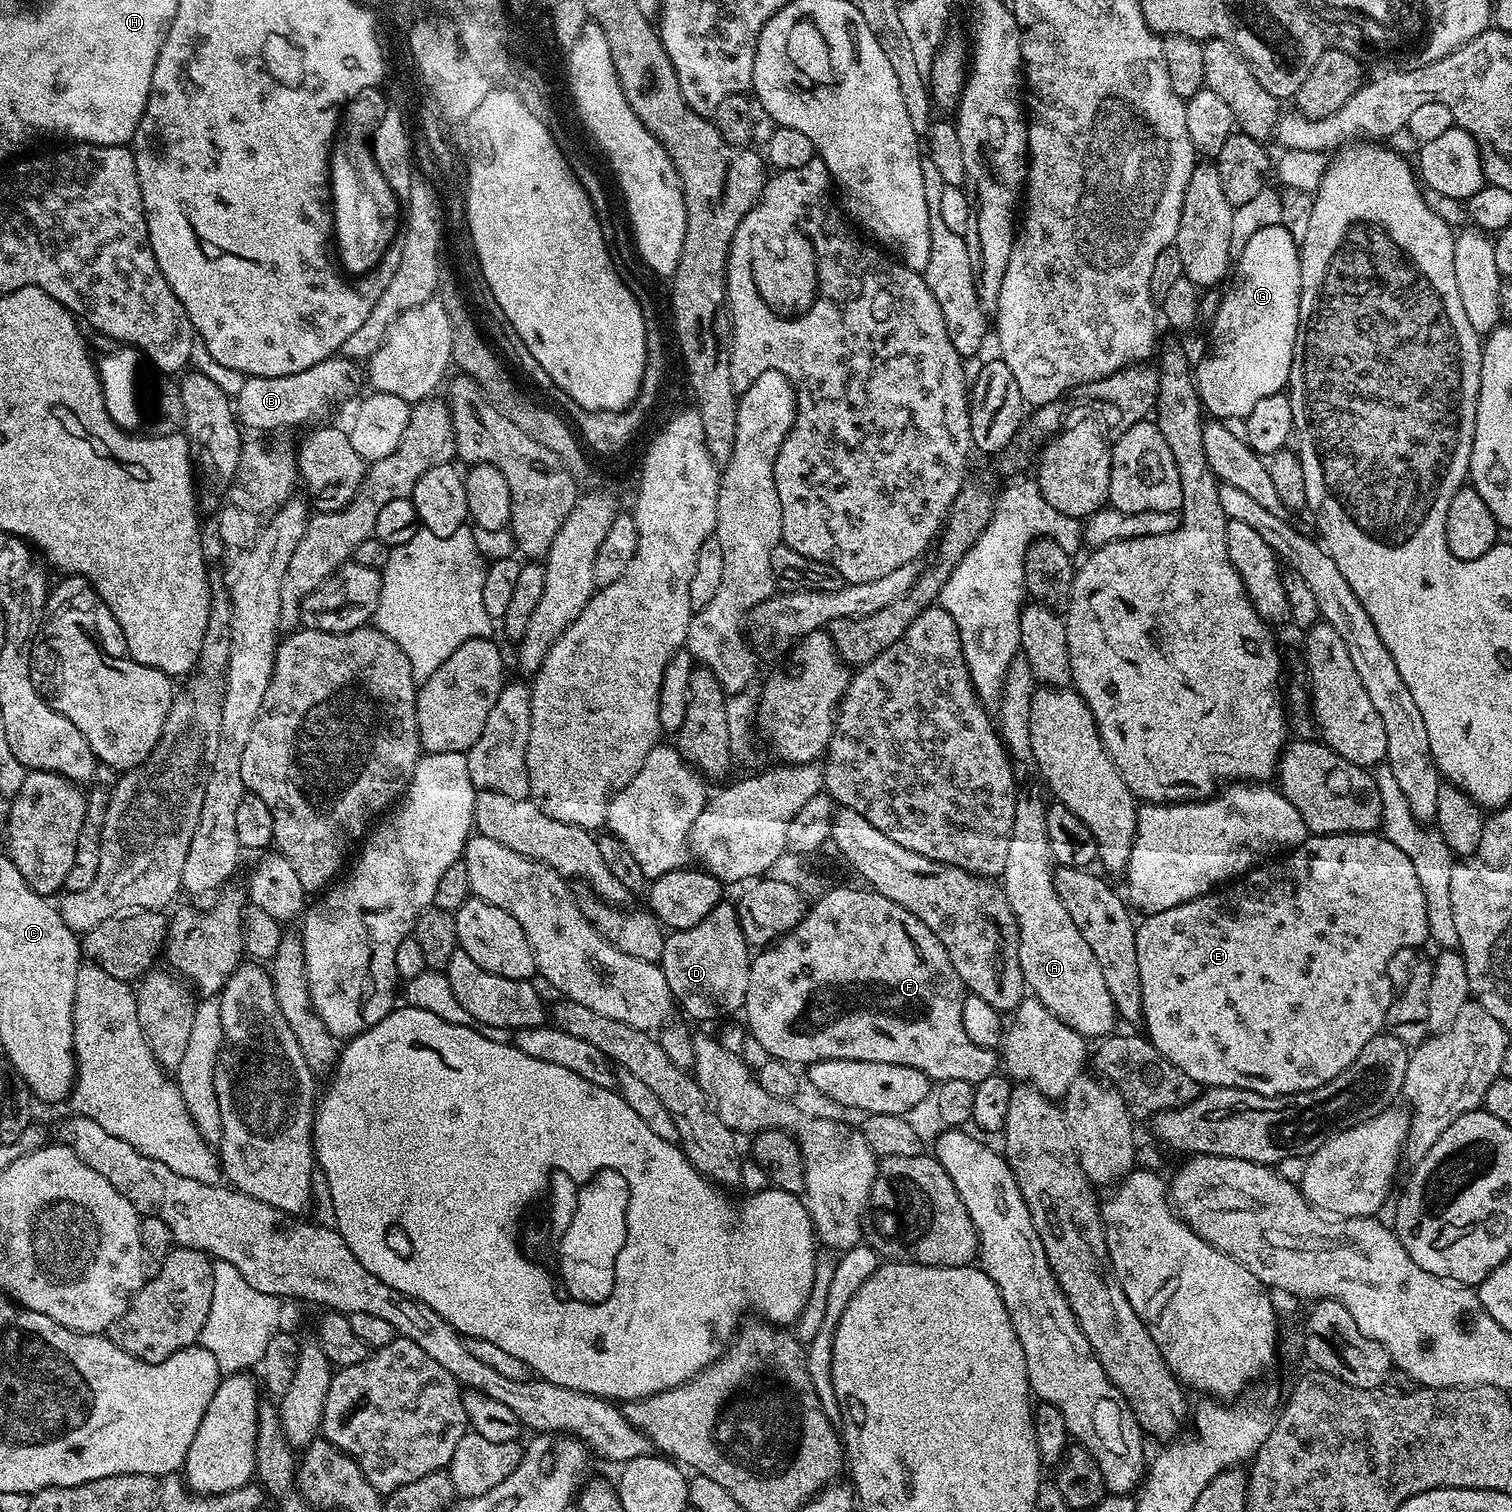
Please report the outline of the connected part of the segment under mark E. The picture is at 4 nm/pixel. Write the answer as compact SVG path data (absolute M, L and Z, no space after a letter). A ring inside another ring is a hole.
M1337 832L1334 836L1309 835L1308 839L1303 840L1297 848L1291 849L1287 854L1281 855L1271 862L1264 862L1253 867L1243 876L1233 879L1227 886L1213 890L1207 896L1199 896L1190 902L1182 902L1182 906L1170 906L1170 910L1145 915L1141 920L1144 921L1139 921L1136 929L1136 954L1138 956L1138 982L1140 983L1140 1011L1143 1027L1148 1027L1148 1032L1146 1031L1148 1041L1166 1059L1174 1062L1174 1066L1178 1066L1178 1070L1186 1070L1186 1074L1190 1074L1190 1078L1194 1078L1194 1082L1198 1086L1204 1088L1249 1088L1251 1092L1257 1092L1263 1096L1289 1096L1295 1092L1309 1092L1326 1082L1330 1082L1330 1078L1338 1078L1338 1074L1342 1074L1342 1070L1346 1070L1346 1066L1350 1066L1354 1062L1354 1058L1358 1058L1358 1054L1362 1054L1362 1046L1366 1046L1366 1042L1370 1042L1370 1038L1381 1035L1382 1029L1385 1027L1384 1019L1388 1013L1388 1007L1392 1005L1394 999L1392 980L1388 977L1388 963L1391 962L1392 956L1398 955L1403 948L1416 948L1423 940L1429 939L1426 894L1422 890L1418 870L1414 868L1414 862L1402 850L1398 850L1398 846L1394 846L1394 842L1390 842L1384 835L1376 832Z

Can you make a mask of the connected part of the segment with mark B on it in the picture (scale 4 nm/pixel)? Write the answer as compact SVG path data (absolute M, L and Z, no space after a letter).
M337 354L310 366L310 370L298 370L298 374L286 374L278 378L249 376L234 398L237 419L245 429L252 430L274 430L304 422L355 390L356 383L360 378L362 380L361 369L359 372L356 368L359 368L357 361Z

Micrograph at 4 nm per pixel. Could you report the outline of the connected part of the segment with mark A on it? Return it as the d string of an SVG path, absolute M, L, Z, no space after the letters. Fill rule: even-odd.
M1017 795L1014 830L1010 838L1010 854L1006 854L1002 887L1016 919L1016 927L1020 929L1018 962L1022 966L1027 991L1037 996L1058 1019L1065 1020L1078 1034L1086 1038L1109 1035L1115 1029L1112 1027L1118 1024L1116 1007L1110 990L1106 988L1106 978L1102 978L1102 966L1098 966L1098 958L1094 958L1094 950L1090 950L1086 938L1082 938L1078 926L1074 926L1074 918L1070 918L1066 906L1062 906L1062 898L1056 893L1054 861L1046 834L1046 800L1040 796Z

